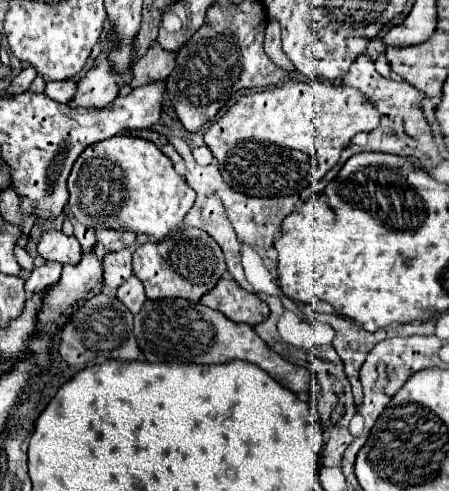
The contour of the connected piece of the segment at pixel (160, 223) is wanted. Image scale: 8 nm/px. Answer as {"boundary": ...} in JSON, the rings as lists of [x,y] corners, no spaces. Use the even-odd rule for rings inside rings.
{"boundary":[[[112,136],[86,146],[68,178],[68,208],[74,218],[90,228],[116,228],[134,234],[166,238],[186,216],[196,192],[174,172],[168,156],[152,142],[132,136]]]}

